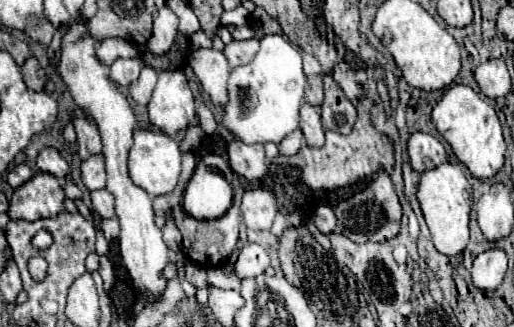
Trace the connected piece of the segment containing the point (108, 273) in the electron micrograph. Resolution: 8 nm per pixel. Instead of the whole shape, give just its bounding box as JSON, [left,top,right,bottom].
[99,255,115,291]

